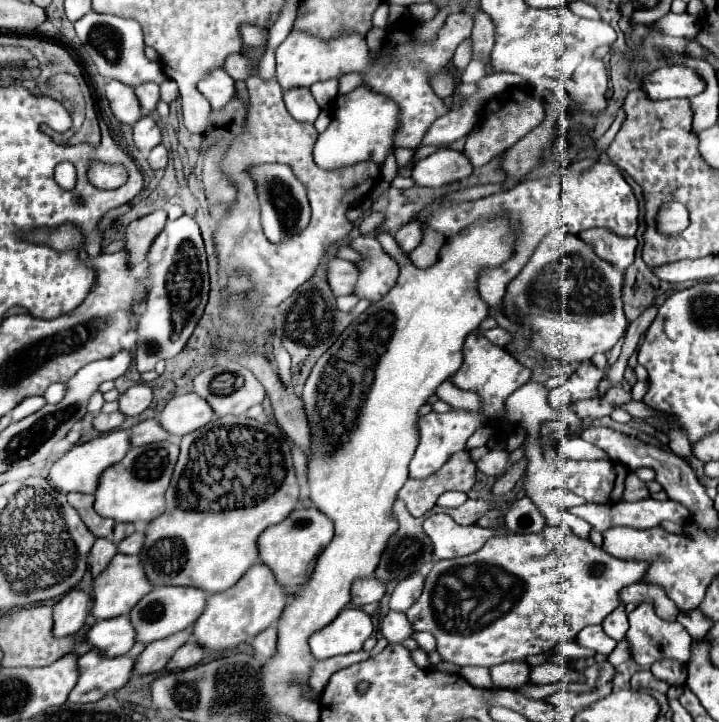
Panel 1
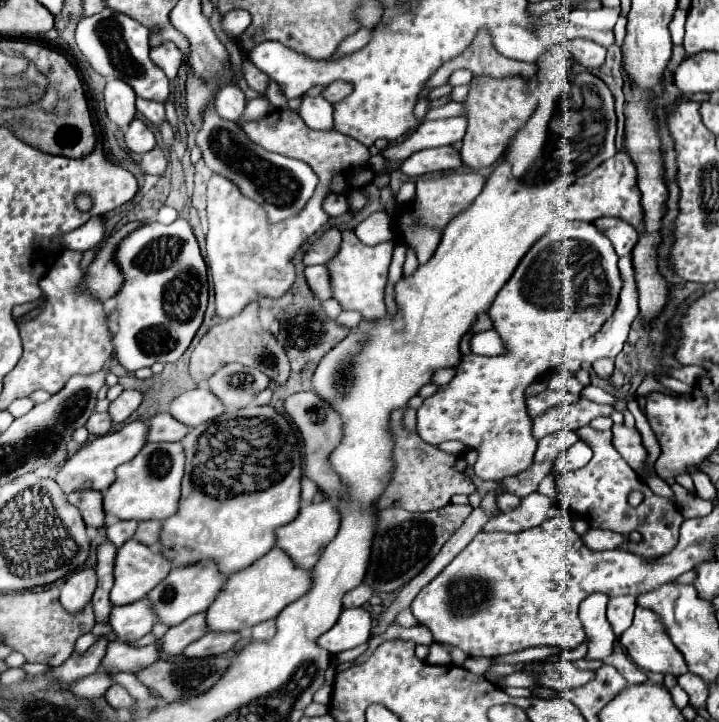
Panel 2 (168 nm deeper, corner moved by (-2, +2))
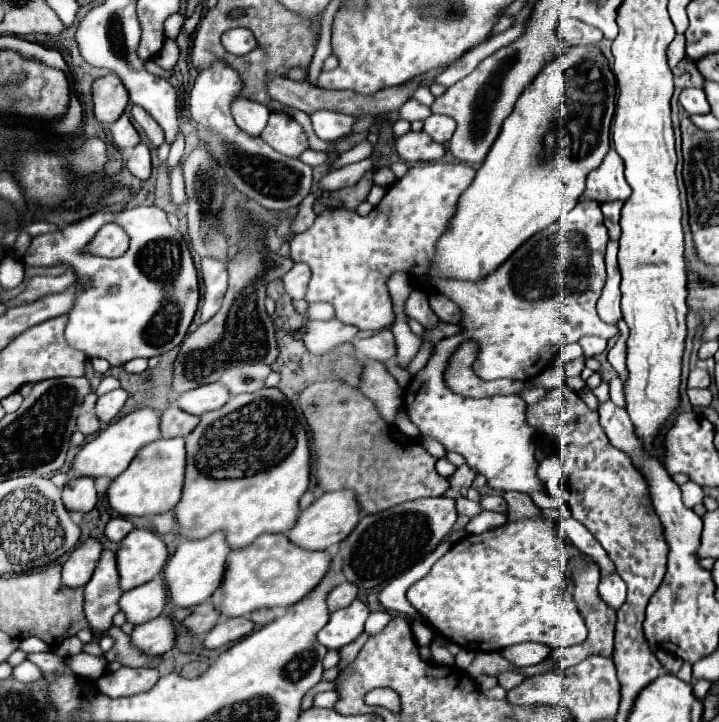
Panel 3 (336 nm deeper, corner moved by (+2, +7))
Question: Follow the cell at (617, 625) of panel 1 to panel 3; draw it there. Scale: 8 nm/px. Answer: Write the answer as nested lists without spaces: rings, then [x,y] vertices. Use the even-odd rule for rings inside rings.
[[[611,575],[611,577],[603,577],[599,581],[599,595],[601,599],[611,607],[611,609],[619,609],[625,599],[627,599],[627,587],[625,583],[619,579],[619,575]]]

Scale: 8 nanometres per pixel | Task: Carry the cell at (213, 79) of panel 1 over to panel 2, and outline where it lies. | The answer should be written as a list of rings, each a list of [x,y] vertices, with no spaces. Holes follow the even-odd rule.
[[[239,86],[223,88],[215,98],[215,110],[219,112],[219,116],[233,122],[237,122],[243,116],[245,104],[247,104],[247,98]]]

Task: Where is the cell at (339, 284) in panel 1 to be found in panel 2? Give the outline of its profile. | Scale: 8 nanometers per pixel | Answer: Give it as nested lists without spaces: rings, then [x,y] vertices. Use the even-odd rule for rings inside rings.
[[[319,264],[319,266],[309,266],[305,268],[305,280],[309,290],[313,292],[313,296],[317,300],[329,300],[331,298],[331,288],[329,288],[329,272],[327,266]]]

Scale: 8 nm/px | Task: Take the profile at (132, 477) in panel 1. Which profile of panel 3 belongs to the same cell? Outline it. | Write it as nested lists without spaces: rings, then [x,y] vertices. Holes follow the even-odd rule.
[[[181,437],[175,439],[157,439],[145,445],[131,465],[111,481],[107,491],[109,505],[123,517],[147,517],[157,513],[171,511],[181,499],[183,487],[183,473],[185,473],[185,441]]]

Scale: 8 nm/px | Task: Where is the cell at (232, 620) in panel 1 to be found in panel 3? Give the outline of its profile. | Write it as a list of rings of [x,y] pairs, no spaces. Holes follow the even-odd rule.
[[[261,535],[243,549],[233,549],[227,557],[227,571],[221,587],[211,595],[213,607],[227,617],[241,617],[257,609],[289,607],[301,601],[323,579],[331,565],[327,551],[305,551],[285,535]]]

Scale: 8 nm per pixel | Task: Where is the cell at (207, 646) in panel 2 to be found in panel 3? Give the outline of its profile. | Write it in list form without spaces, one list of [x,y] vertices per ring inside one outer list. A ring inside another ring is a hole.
[[[235,617],[235,619],[225,619],[217,623],[205,637],[203,637],[203,647],[205,649],[219,649],[223,645],[235,643],[249,635],[255,629],[255,625],[247,617]]]

